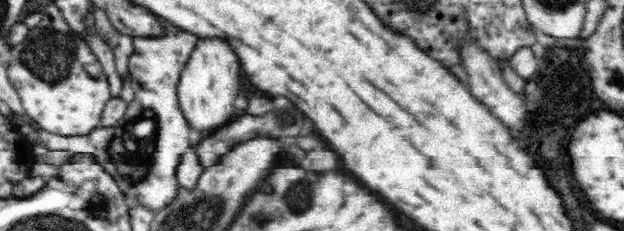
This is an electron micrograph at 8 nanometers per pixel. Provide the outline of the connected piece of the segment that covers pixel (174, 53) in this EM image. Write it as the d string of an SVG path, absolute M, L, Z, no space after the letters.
M169 28L161 35L133 37L134 51L129 58L128 77L134 85L135 96L132 102L127 103L124 116L116 124L95 128L86 136L63 137L38 127L33 128L40 142L50 151L94 155L94 160L117 182L129 203L139 204L141 208L154 213L162 210L163 207L170 206L174 198L178 198L178 190L181 188L176 178L176 168L180 166L182 155L189 152L189 148L196 140L178 102L178 82L196 43L197 37L194 34L182 32L182 30L172 31Z

